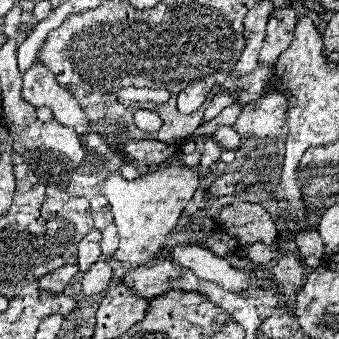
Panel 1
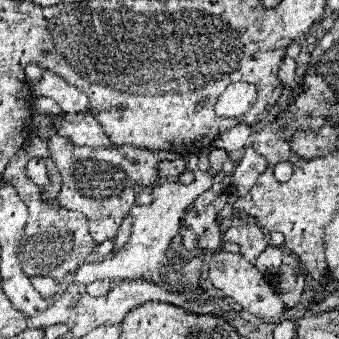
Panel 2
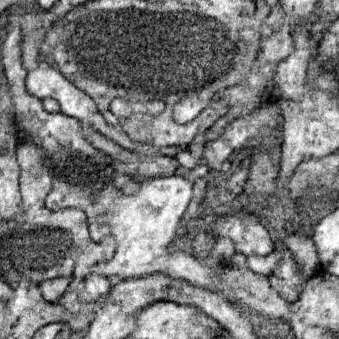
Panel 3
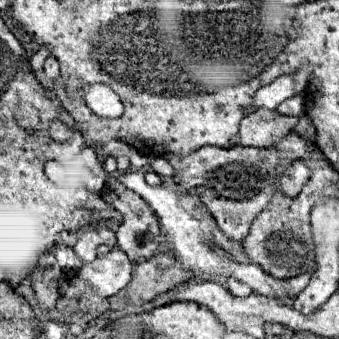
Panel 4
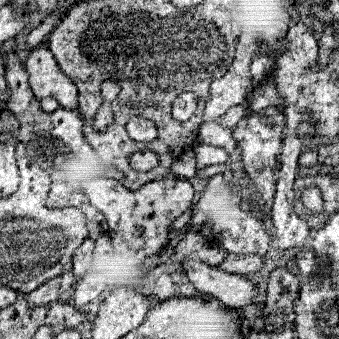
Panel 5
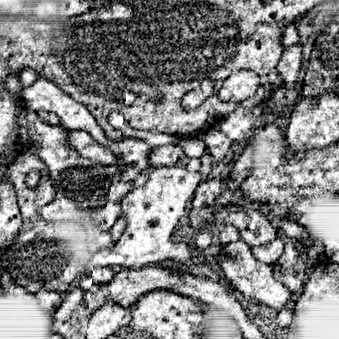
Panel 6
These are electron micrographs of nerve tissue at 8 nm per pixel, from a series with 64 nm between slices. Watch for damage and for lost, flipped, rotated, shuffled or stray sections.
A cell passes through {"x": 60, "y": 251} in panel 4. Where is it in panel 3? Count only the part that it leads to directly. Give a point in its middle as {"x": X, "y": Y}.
{"x": 263, "y": 265}

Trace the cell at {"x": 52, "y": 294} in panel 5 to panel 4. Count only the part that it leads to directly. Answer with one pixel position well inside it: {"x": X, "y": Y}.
{"x": 298, "y": 284}

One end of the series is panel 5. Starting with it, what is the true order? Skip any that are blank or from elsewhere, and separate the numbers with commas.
5, 1, 3, 6, 2, 4

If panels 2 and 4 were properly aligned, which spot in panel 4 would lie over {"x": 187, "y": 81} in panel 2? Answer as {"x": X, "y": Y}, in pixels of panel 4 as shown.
{"x": 151, "y": 81}

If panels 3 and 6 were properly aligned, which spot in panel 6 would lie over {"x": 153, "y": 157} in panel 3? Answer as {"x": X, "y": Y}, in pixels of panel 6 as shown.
{"x": 155, "y": 145}

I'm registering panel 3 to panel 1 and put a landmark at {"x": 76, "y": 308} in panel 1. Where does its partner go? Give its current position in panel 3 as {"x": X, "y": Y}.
{"x": 71, "y": 318}

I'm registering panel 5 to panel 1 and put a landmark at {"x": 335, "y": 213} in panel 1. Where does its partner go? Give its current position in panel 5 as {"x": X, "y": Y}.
{"x": 330, "y": 223}

